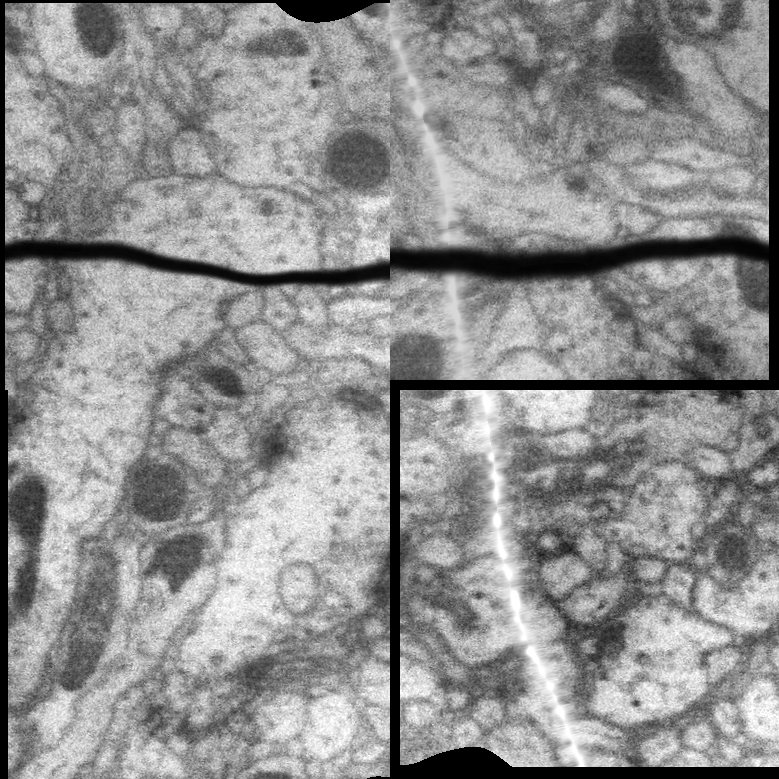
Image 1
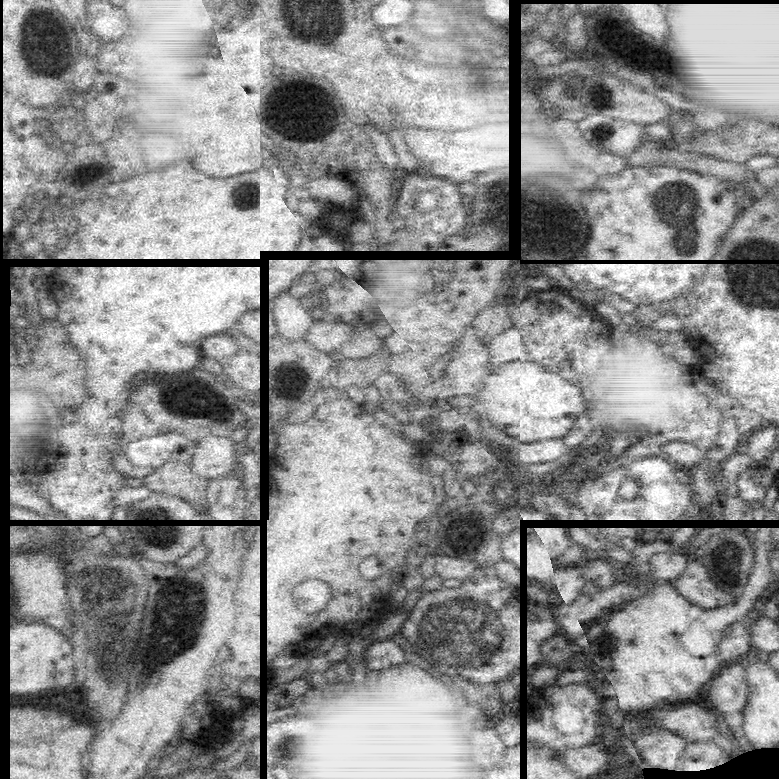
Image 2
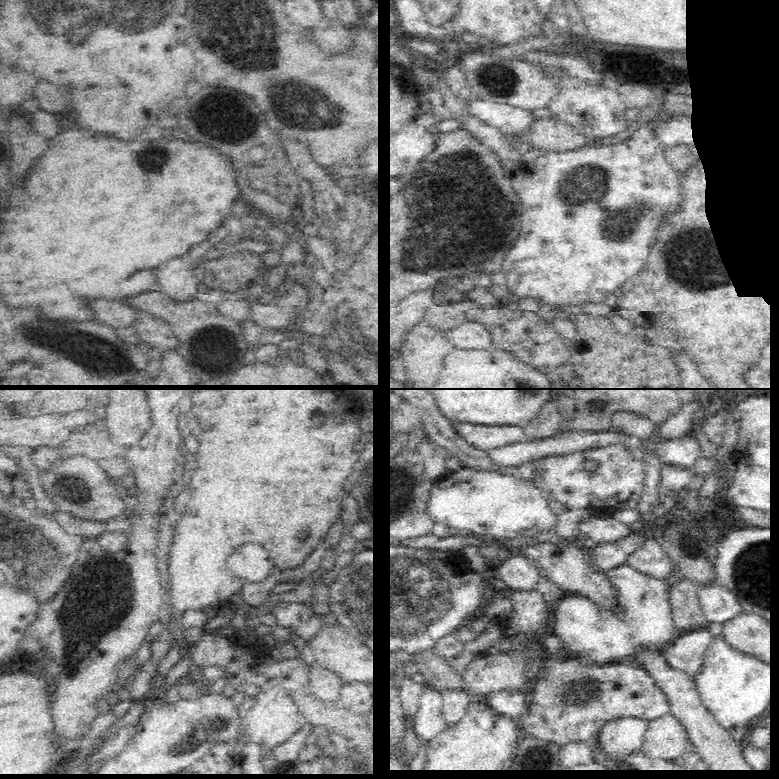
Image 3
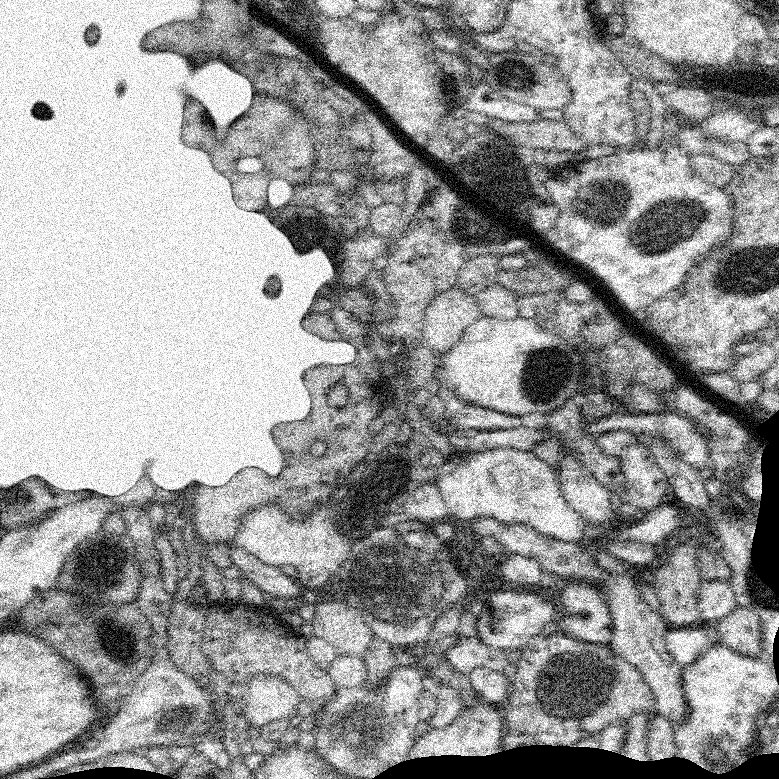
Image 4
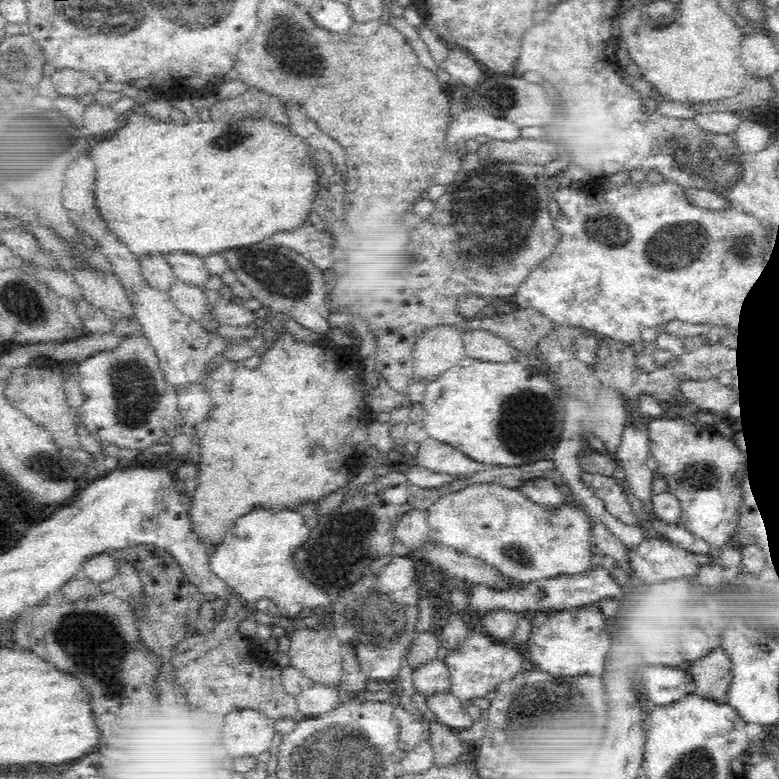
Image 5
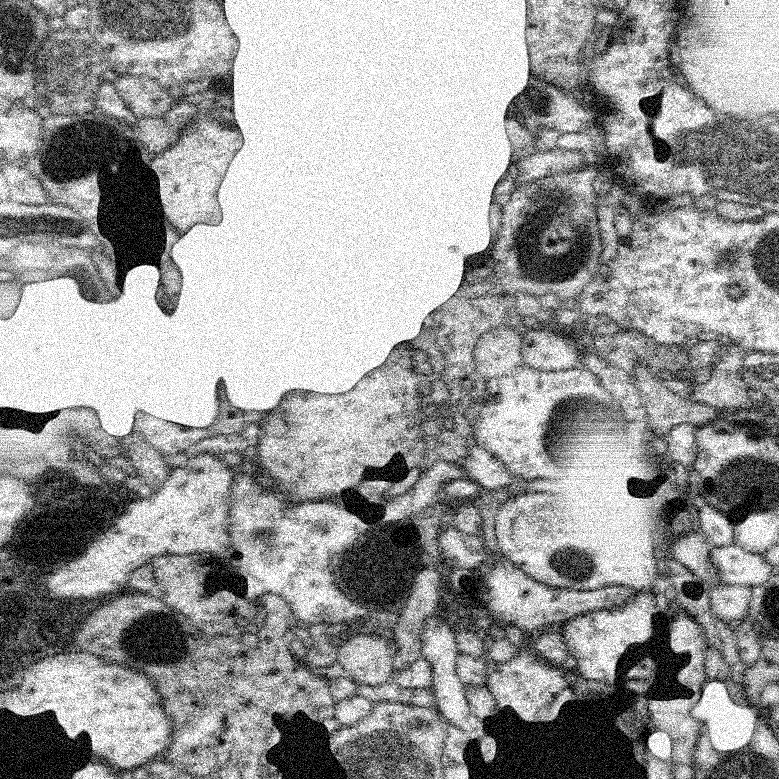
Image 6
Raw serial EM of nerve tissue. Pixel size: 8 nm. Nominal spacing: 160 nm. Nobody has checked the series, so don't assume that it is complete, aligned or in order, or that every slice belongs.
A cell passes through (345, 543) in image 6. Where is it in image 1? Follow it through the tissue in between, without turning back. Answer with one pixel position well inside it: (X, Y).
(299, 587)

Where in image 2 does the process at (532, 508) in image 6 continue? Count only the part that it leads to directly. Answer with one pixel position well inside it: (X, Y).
(531, 557)

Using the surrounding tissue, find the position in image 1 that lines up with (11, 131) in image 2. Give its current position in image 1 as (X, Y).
(48, 121)

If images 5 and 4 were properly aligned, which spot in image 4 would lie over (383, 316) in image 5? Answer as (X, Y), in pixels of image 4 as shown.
(405, 273)

